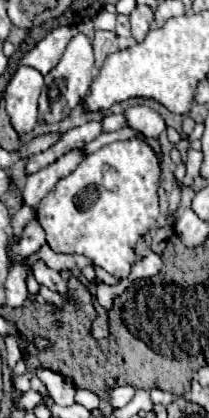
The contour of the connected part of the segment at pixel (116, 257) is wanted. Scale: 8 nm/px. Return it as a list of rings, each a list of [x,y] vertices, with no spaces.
[[[141,138],[105,144],[97,152],[85,156],[83,162],[71,174],[61,178],[37,206],[37,220],[45,230],[47,244],[51,246],[53,252],[83,254],[109,274],[125,278],[135,262],[133,248],[137,240],[155,224],[159,216],[157,200],[159,176],[161,176],[159,160]]]

